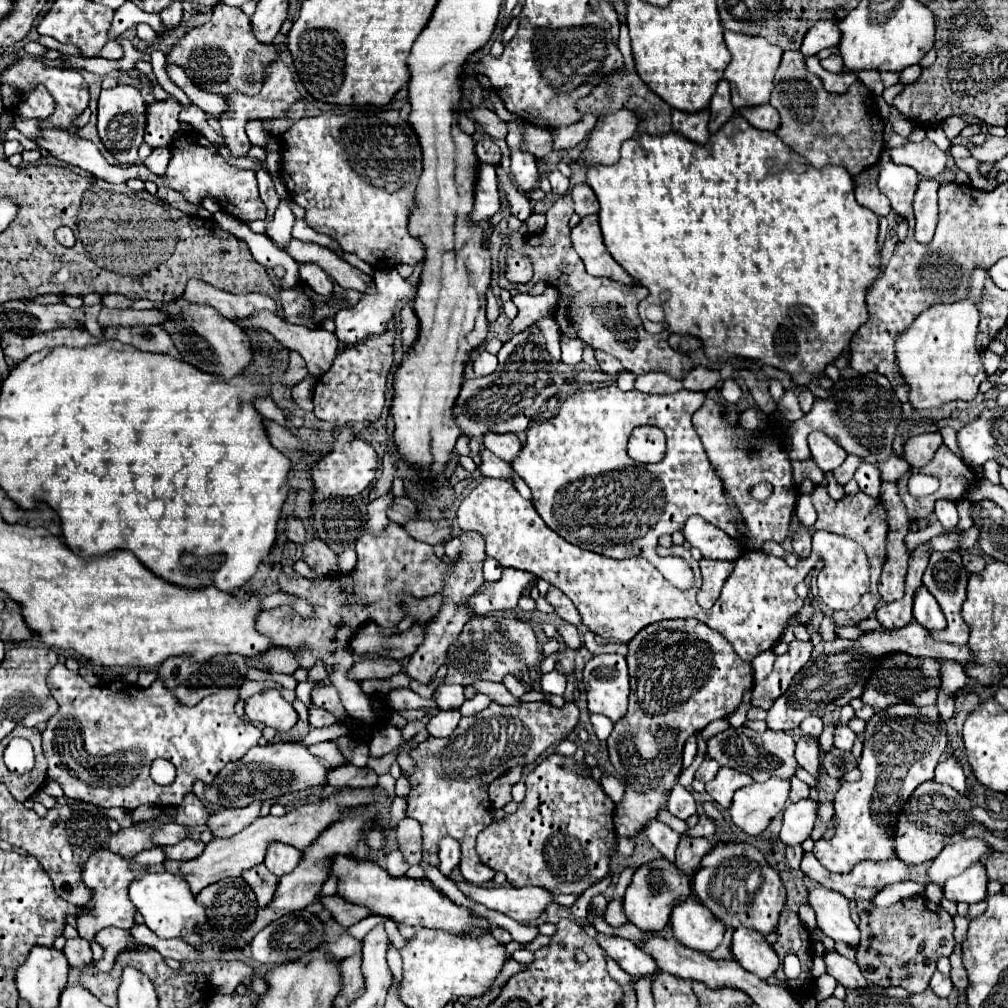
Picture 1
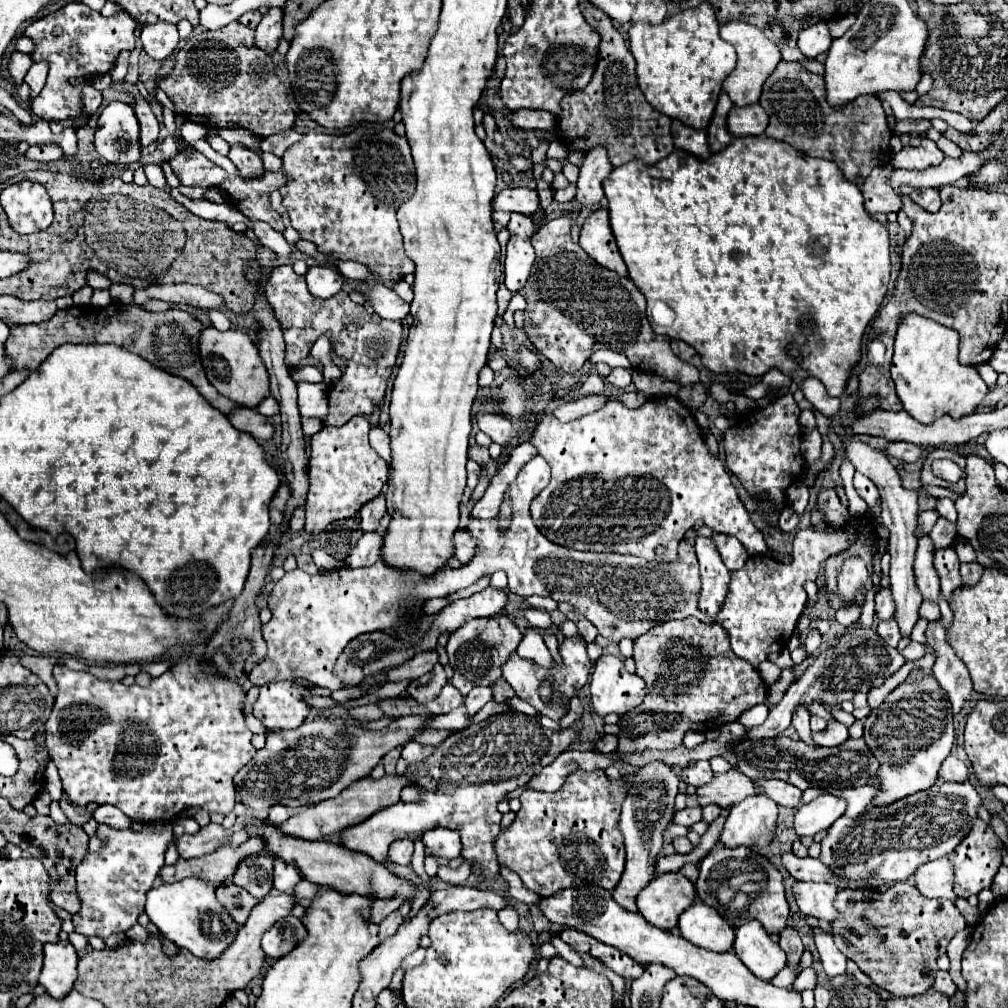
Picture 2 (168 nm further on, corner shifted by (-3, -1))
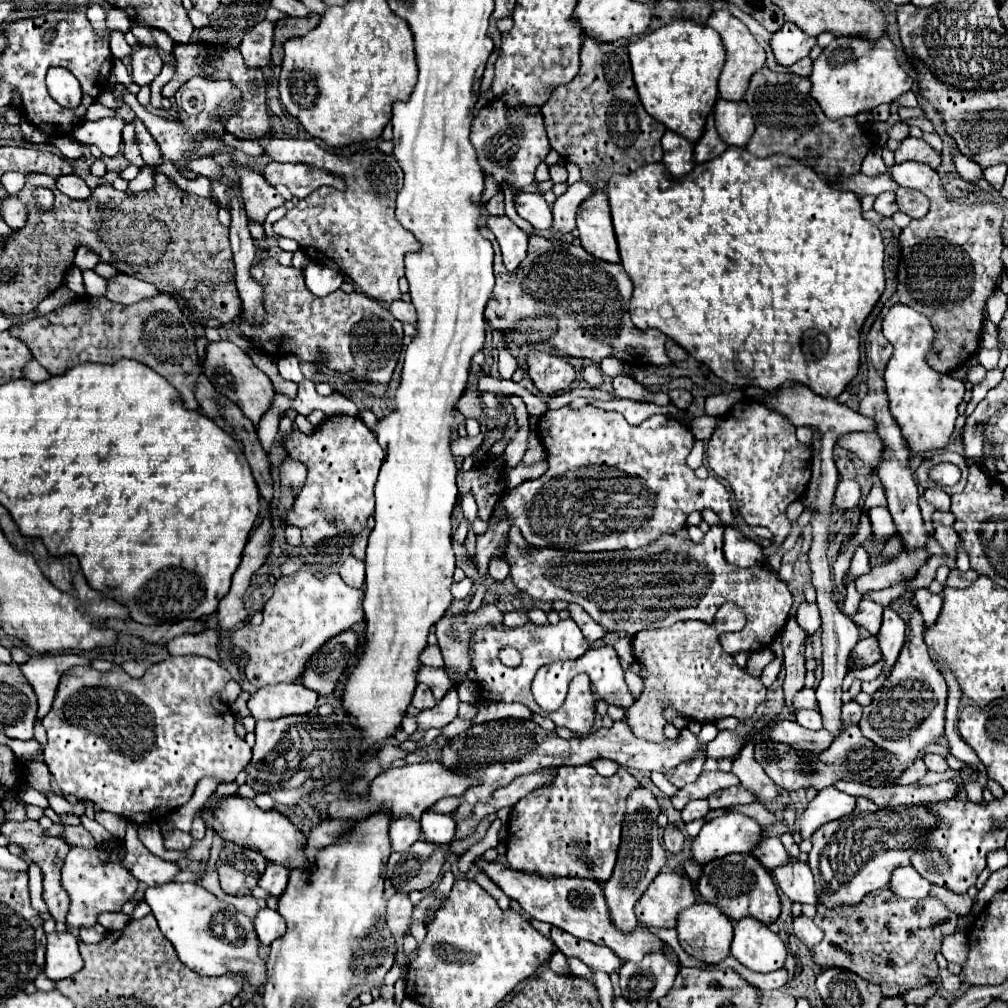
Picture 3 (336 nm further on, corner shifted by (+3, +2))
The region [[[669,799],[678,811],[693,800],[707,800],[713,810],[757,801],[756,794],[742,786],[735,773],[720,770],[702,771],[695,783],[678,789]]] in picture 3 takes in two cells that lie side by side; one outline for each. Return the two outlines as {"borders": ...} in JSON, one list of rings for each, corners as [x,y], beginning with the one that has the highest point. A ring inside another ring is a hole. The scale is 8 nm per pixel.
{"borders":[[[[704,770],[695,783],[678,789],[676,794],[669,797],[669,799],[672,807],[681,811],[690,801],[708,800],[708,797],[717,791],[726,790],[738,784],[740,784],[740,781],[735,773]]],[[[741,784],[730,787],[726,790],[720,790],[710,795],[707,800],[711,809],[728,808],[731,806],[750,804],[757,801],[756,794]]]]}

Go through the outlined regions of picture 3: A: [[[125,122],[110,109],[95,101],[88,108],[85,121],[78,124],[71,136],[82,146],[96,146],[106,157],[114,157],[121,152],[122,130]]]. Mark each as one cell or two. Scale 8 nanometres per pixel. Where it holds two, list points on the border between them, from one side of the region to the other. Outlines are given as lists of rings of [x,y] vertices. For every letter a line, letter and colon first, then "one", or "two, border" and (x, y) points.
A: two, border (116, 116), (100, 118), (85, 121)

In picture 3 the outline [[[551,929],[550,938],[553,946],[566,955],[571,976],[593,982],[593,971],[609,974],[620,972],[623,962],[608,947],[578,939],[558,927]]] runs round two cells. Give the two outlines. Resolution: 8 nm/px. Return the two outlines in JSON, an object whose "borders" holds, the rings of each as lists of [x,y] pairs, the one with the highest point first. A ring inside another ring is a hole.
{"borders":[[[[551,927],[551,929],[550,938],[553,946],[567,958],[580,959],[593,971],[609,974],[616,971],[620,972],[623,962],[608,947],[578,939],[566,931],[561,931],[558,927]]],[[[572,957],[566,959],[568,961],[567,963],[568,963],[569,970],[571,971],[570,973],[571,976],[574,977],[578,976],[593,982],[593,978],[594,978],[593,970],[591,970],[590,967],[586,965],[586,963],[582,963],[580,959],[576,959]]]]}

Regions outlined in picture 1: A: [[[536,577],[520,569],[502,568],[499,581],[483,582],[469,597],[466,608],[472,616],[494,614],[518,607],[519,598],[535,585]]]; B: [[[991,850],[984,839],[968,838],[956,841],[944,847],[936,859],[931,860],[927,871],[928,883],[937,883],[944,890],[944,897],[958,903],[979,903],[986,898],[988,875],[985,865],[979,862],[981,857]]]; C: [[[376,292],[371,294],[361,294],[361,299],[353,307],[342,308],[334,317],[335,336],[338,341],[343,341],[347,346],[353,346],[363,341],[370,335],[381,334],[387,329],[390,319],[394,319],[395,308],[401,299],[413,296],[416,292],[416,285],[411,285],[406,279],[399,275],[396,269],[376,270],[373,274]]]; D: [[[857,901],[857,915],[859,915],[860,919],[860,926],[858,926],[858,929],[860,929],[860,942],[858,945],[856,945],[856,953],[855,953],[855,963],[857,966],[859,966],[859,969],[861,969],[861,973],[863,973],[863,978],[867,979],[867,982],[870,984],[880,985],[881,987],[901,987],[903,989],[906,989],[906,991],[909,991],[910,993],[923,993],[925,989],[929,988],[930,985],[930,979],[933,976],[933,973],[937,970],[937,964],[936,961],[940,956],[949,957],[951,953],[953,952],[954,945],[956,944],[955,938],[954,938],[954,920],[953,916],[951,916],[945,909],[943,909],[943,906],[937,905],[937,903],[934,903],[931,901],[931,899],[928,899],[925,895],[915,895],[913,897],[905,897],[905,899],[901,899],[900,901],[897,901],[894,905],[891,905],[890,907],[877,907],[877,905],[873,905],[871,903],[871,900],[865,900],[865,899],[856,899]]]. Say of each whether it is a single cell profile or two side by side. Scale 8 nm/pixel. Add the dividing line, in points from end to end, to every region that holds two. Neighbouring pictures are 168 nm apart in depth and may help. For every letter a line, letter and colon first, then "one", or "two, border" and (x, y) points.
A: one
B: two, border (978, 862), (973, 862), (961, 873), (951, 877), (944, 884), (944, 889)
C: one
D: one

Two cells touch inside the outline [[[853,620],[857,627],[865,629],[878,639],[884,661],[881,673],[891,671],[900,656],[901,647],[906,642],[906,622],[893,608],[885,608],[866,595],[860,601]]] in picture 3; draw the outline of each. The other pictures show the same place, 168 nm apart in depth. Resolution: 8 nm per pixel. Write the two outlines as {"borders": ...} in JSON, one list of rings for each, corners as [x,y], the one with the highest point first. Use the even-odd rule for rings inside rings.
{"borders":[[[[865,595],[859,603],[857,613],[854,614],[854,623],[868,631],[871,636],[875,636],[882,624],[884,608]]],[[[886,607],[883,612],[882,624],[876,636],[878,639],[881,658],[884,661],[884,668],[881,673],[888,673],[894,667],[900,656],[901,647],[906,642],[906,622],[902,617],[893,611],[893,608]]]]}

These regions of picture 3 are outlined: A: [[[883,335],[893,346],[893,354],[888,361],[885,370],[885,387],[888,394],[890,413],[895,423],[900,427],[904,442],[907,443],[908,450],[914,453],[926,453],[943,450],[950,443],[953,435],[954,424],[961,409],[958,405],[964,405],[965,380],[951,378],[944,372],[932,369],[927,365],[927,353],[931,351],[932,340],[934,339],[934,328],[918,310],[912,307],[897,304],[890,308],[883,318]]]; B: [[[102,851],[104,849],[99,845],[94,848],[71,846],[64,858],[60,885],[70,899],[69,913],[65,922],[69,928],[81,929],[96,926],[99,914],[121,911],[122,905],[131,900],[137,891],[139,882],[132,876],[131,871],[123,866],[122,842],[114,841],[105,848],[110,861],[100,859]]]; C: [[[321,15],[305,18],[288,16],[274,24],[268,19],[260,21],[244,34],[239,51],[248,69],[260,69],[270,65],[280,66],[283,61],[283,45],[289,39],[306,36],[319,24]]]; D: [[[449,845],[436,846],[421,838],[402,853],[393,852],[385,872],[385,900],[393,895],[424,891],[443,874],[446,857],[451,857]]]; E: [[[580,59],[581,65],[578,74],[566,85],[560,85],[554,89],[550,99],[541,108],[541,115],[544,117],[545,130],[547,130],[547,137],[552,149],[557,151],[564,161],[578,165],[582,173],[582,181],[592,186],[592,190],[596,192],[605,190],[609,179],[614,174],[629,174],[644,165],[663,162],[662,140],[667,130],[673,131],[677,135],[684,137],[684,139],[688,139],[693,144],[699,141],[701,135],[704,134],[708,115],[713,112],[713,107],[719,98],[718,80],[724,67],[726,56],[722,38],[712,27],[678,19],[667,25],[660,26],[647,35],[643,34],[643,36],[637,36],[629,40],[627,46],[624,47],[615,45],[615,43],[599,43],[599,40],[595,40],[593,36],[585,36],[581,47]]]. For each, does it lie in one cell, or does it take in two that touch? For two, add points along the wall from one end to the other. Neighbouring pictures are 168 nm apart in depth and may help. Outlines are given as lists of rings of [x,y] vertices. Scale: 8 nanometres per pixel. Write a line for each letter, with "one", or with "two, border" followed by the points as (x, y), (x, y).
A: one
B: one
C: two, border (275, 24), (272, 44), (269, 64)
D: one
E: two, border (627, 46), (632, 80), (638, 98), (643, 108), (667, 129)

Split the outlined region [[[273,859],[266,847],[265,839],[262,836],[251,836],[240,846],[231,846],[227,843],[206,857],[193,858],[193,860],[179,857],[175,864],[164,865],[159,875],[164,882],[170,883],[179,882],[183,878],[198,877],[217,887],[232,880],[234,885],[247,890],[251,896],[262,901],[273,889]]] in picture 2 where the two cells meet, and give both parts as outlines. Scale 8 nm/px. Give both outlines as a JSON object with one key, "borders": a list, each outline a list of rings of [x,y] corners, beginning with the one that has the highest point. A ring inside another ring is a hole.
{"borders":[[[[251,836],[240,846],[224,844],[206,857],[186,860],[182,857],[173,865],[164,865],[159,875],[164,882],[179,882],[183,878],[198,877],[213,886],[232,880],[236,869],[250,856],[271,856],[262,836]]],[[[271,856],[245,858],[235,871],[234,885],[262,901],[273,889],[273,859]]]]}

